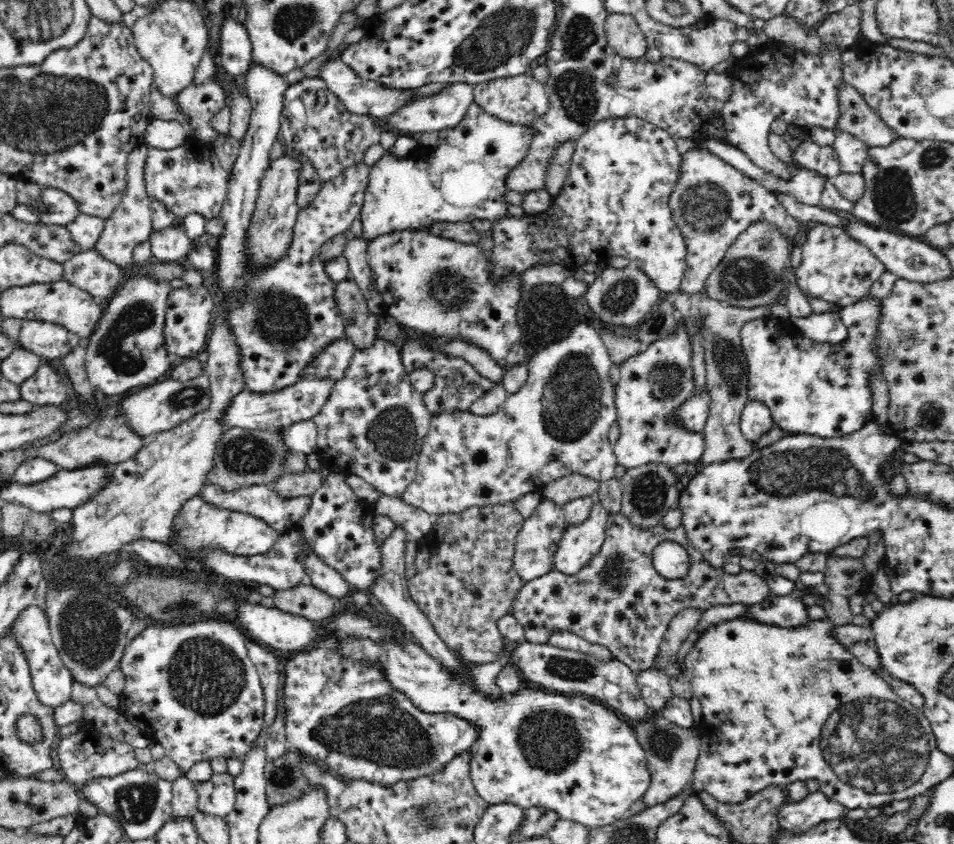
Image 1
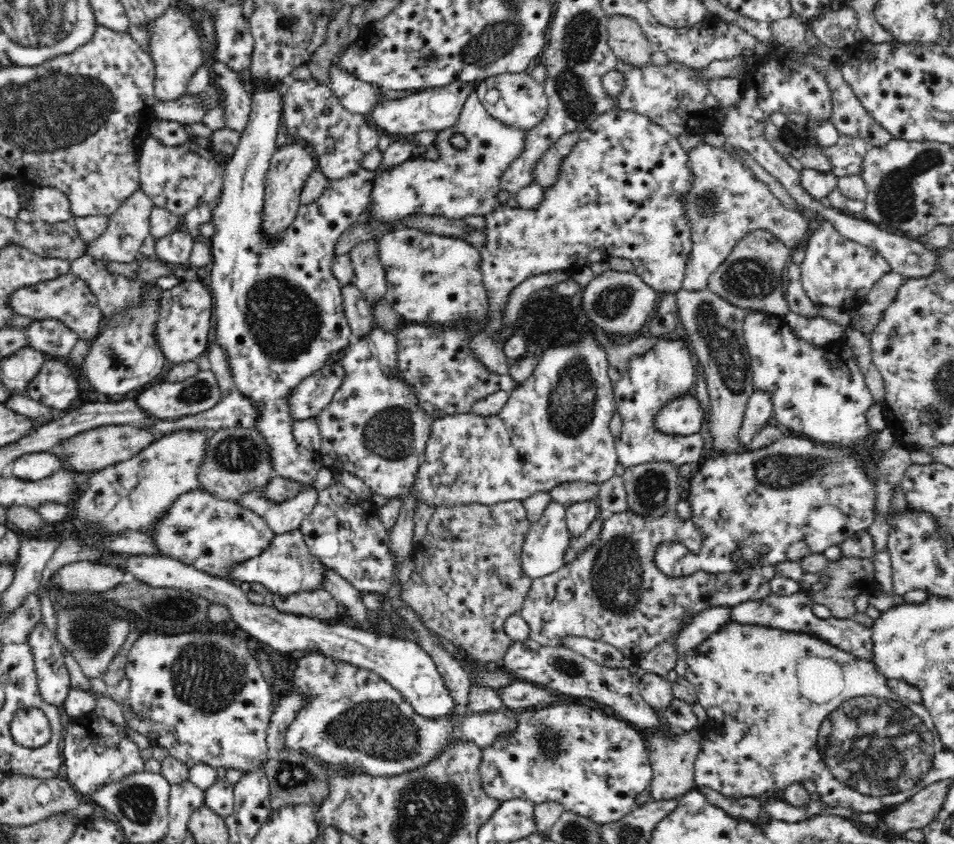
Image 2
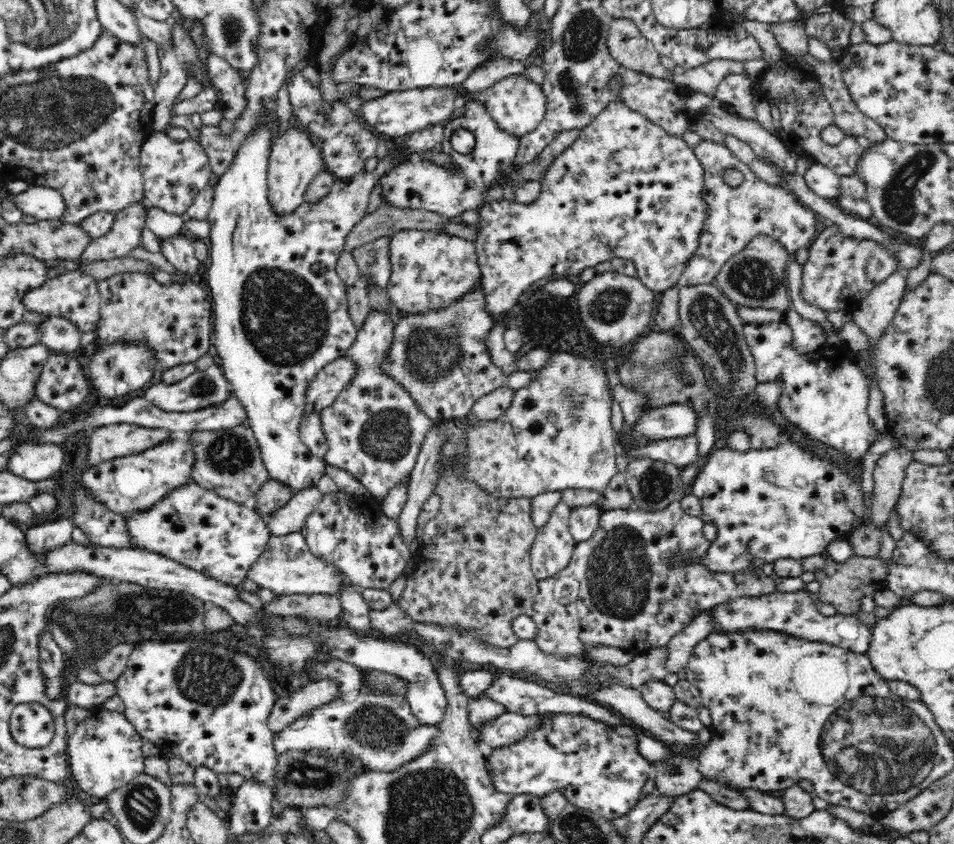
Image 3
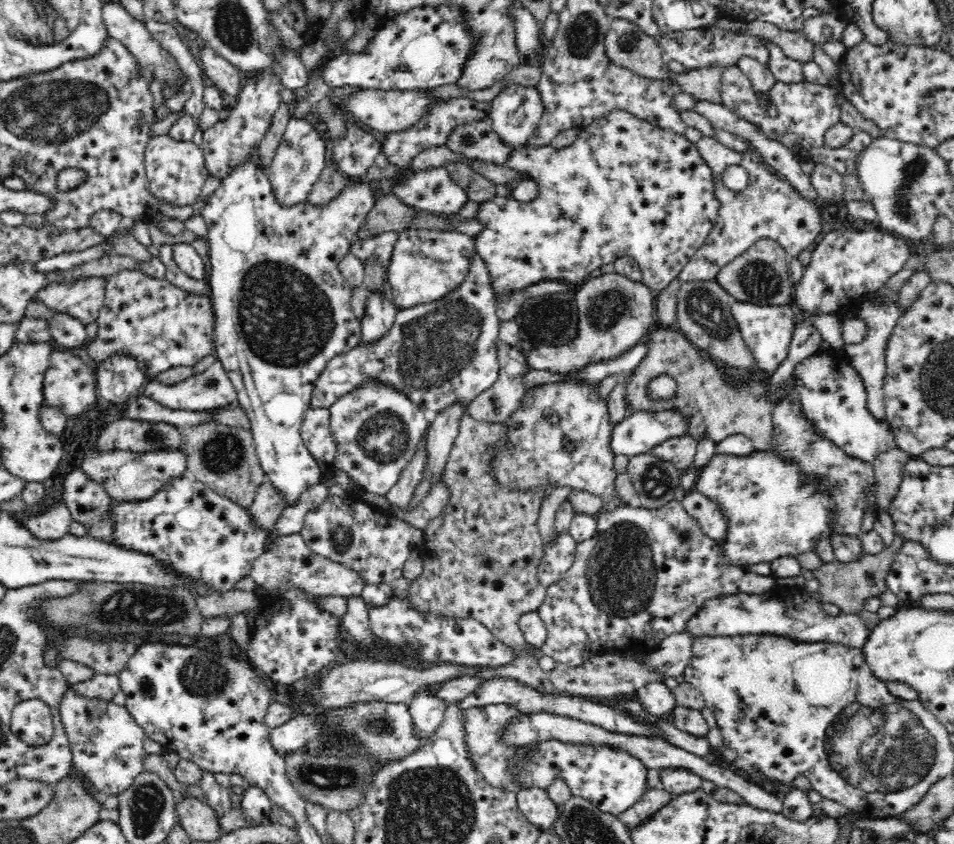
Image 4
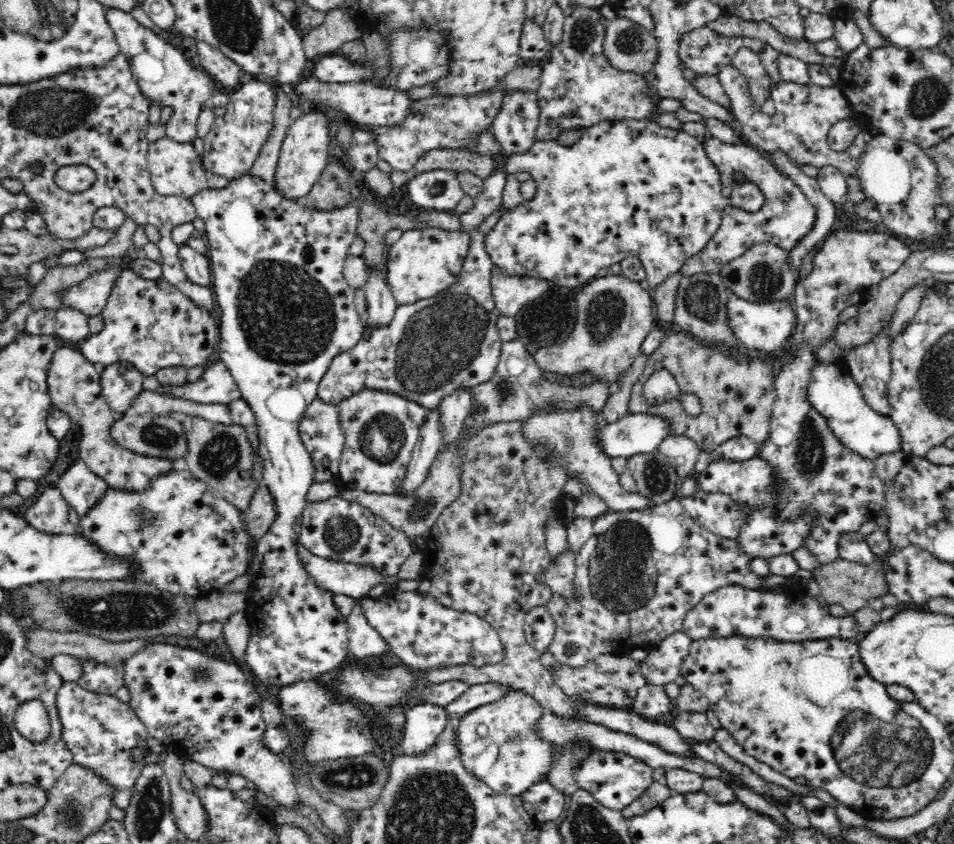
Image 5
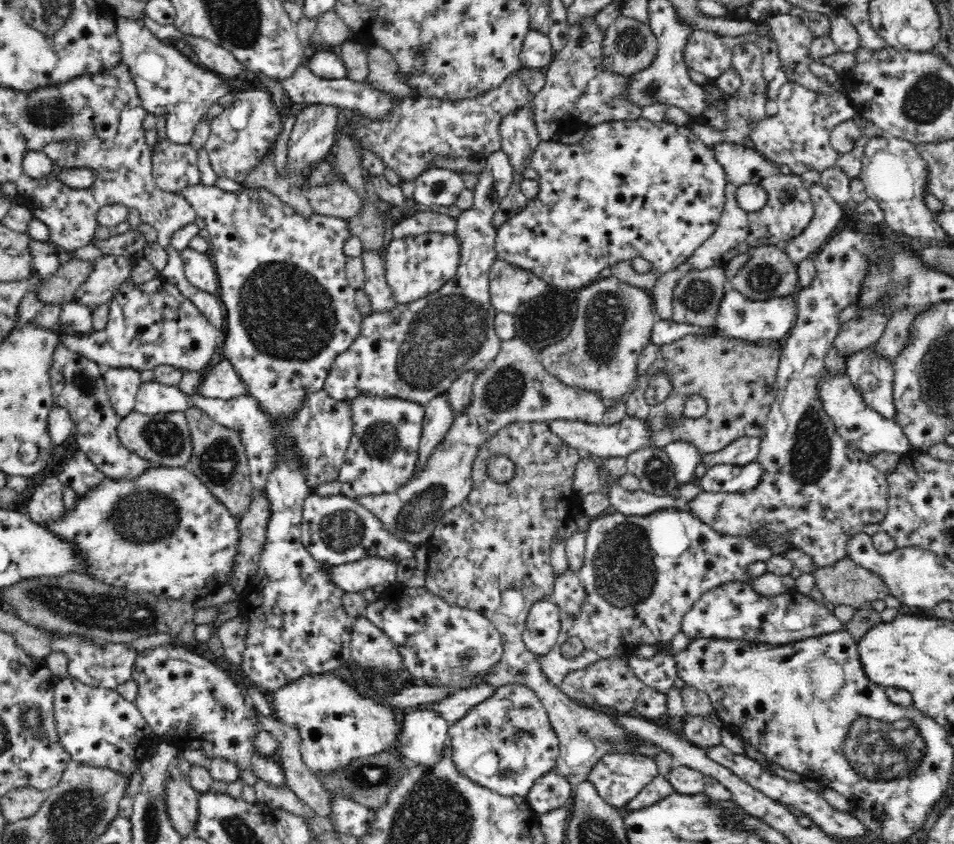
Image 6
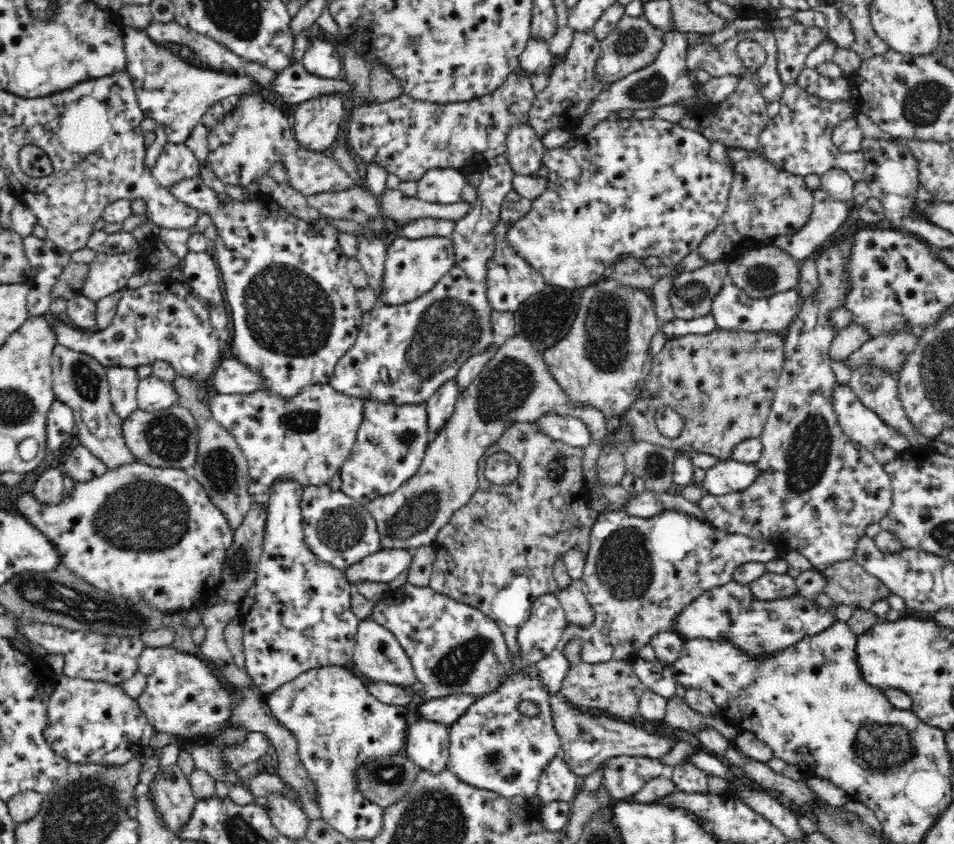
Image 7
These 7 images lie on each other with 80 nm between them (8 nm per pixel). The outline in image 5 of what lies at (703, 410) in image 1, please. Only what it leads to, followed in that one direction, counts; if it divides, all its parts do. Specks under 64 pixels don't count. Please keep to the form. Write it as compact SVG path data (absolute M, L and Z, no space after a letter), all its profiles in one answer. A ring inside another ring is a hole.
M629 413L616 422L605 423L597 432L600 448L603 448L610 458L622 456L627 459L635 454L646 454L658 450L659 444L672 436L674 434L671 434L671 422L667 418L648 413Z

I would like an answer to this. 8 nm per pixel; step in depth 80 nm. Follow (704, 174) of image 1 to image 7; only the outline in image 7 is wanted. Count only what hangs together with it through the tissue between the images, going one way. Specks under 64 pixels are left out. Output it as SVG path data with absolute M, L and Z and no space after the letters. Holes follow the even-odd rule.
M731 147L727 150L728 161L732 163L733 180L728 192L726 210L720 218L718 227L696 248L695 252L707 265L722 262L728 264L732 259L744 255L759 246L772 245L780 236L794 235L808 222L813 209L813 192L805 183L804 177L786 172L766 159L758 150Z

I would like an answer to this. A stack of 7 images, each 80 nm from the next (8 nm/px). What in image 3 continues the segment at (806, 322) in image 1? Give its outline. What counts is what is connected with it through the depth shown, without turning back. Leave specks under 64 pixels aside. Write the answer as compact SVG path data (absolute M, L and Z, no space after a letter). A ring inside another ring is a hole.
M790 309L785 313L785 317L792 329L793 345L799 352L816 351L827 342L827 330L817 322L806 320Z

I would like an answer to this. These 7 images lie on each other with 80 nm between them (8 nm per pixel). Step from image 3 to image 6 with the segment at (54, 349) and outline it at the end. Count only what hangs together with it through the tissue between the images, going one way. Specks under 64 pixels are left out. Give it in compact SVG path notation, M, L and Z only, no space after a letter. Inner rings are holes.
M71 301L60 308L60 316L55 329L59 334L83 335L93 331L92 310Z

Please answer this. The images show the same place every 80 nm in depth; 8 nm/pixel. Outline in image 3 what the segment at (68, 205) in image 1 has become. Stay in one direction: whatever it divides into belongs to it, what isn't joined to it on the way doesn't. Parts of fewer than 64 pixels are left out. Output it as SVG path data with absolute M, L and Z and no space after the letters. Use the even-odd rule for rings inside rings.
M35 186L24 192L10 193L11 200L24 214L33 216L37 221L61 220L66 212L66 203L59 190Z

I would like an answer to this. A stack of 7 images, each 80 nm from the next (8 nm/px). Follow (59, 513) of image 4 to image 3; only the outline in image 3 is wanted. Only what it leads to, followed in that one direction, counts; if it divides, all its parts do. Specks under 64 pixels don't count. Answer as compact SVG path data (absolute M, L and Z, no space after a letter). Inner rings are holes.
M66 518L28 526L24 528L27 549L34 557L47 555L51 550L70 542L70 533L74 527L72 521Z

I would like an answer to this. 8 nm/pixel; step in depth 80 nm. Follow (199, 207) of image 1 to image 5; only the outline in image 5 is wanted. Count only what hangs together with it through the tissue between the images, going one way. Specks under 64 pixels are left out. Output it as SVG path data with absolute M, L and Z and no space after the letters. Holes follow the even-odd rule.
M167 136L154 140L149 144L148 173L150 173L152 187L158 194L184 197L190 202L196 193L206 189L207 177L209 176L203 165L202 156L196 153L192 143L174 142Z

